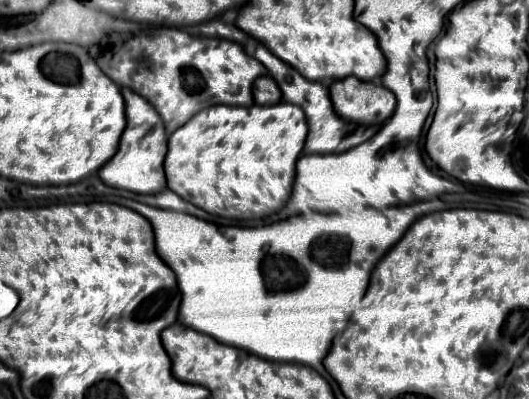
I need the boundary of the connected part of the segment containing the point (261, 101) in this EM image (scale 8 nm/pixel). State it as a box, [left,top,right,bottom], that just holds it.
[254,75,282,105]

